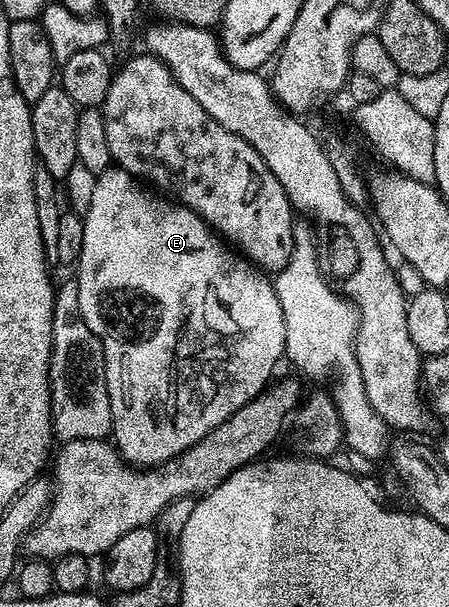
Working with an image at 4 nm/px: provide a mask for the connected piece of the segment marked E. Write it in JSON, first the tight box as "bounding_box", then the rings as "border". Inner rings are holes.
{"bounding_box":[74,166,286,470],"border":[[[115,166],[106,169],[102,175],[96,177],[94,195],[90,198],[90,210],[86,210],[86,214],[82,217],[84,221],[82,254],[74,268],[76,271],[74,287],[78,290],[78,310],[86,326],[90,326],[90,330],[102,342],[104,351],[106,390],[110,390],[110,414],[112,415],[110,436],[114,441],[116,451],[129,464],[140,470],[154,468],[158,464],[174,459],[202,438],[206,438],[210,430],[222,426],[222,422],[226,422],[226,418],[242,410],[246,402],[260,395],[265,388],[269,387],[273,379],[272,371],[279,366],[280,360],[282,364],[285,359],[284,343],[286,342],[286,326],[282,318],[282,306],[278,302],[275,283],[252,261],[244,259],[239,252],[229,247],[217,233],[208,227],[208,223],[197,212],[155,191],[152,193],[147,190],[152,191],[145,187],[137,177]]]}

